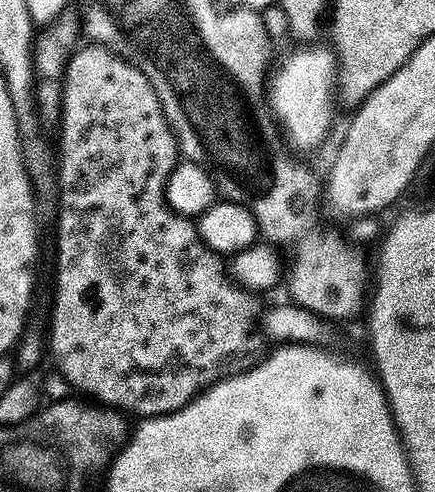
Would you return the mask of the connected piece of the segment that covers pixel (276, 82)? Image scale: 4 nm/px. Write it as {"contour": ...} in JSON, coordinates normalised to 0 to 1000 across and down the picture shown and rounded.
{"contour":[[[685,91],[639,138],[628,138],[630,154],[625,144],[616,161],[618,224],[653,268],[655,289],[664,297],[669,291],[685,307],[726,305],[747,287],[768,250],[772,112],[756,93],[722,93],[731,91]]]}

